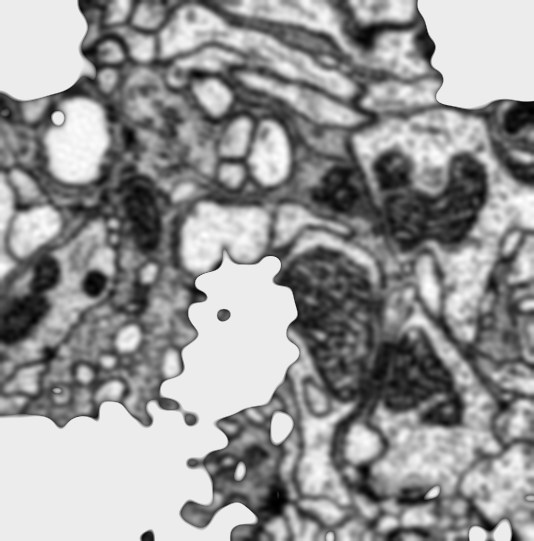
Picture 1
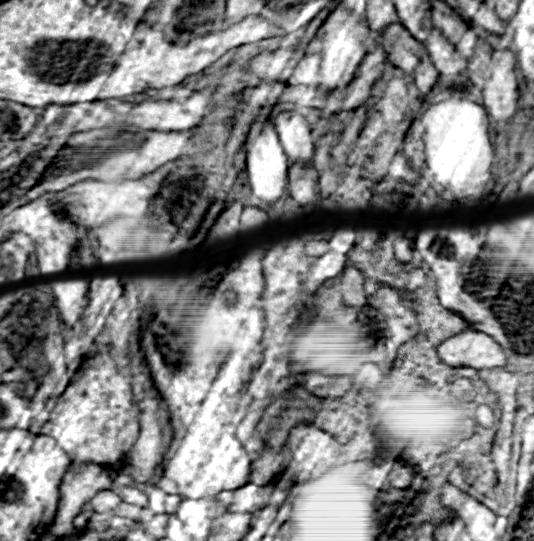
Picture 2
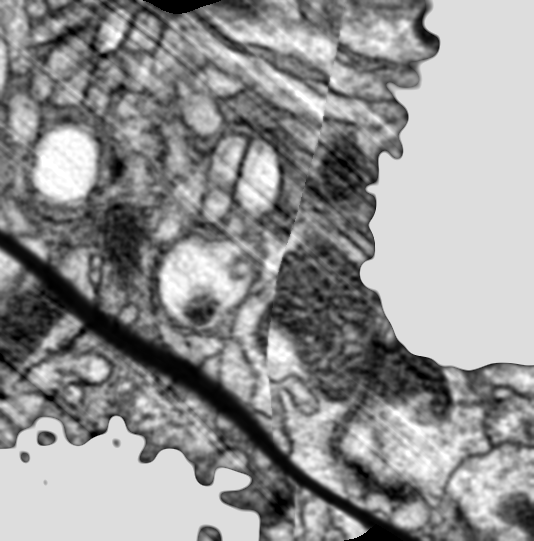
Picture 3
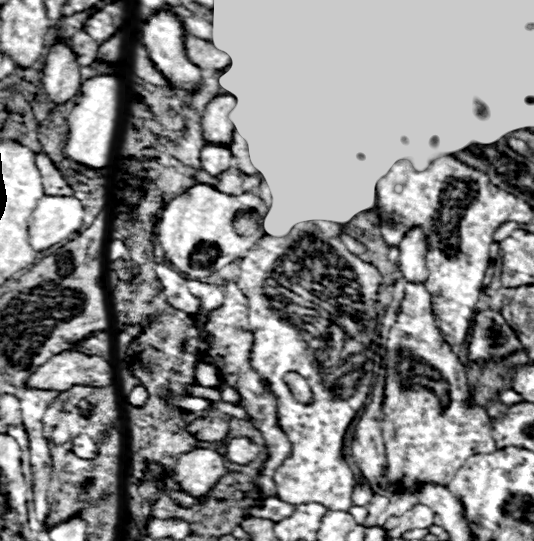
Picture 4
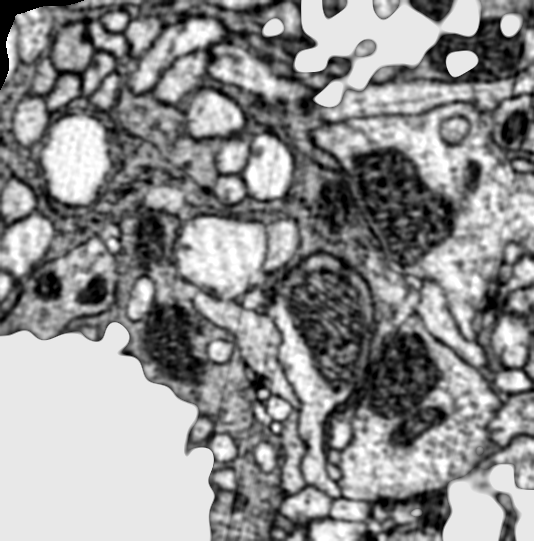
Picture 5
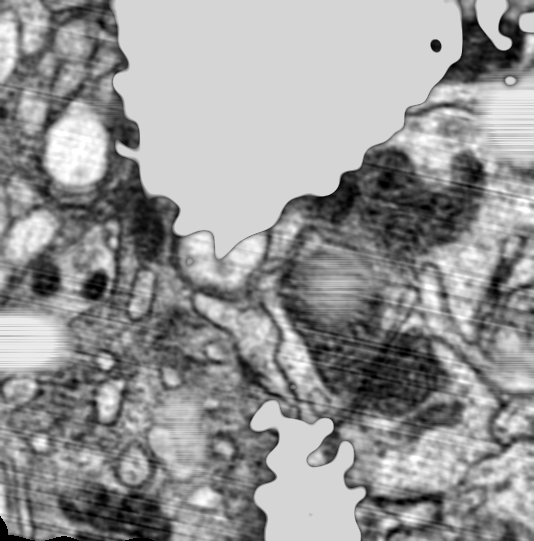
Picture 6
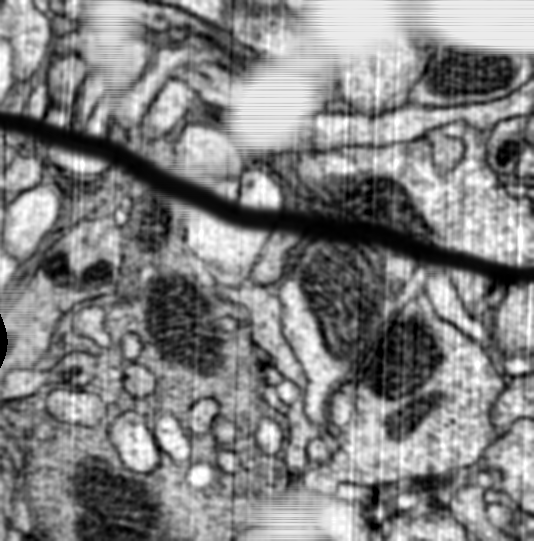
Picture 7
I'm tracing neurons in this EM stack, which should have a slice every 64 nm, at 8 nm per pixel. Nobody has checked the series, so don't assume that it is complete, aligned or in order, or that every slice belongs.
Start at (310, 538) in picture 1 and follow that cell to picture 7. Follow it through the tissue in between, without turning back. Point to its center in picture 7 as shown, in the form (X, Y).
(426, 404)

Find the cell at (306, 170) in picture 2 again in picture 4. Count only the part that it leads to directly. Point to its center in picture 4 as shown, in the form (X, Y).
(216, 159)

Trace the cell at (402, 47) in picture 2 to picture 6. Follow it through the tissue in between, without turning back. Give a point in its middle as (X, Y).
(106, 59)

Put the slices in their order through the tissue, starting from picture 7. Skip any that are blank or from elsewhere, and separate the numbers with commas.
7, 5, 6, 1, 3, 4, 2

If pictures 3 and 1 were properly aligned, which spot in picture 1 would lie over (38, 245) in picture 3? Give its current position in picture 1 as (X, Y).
(53, 208)

